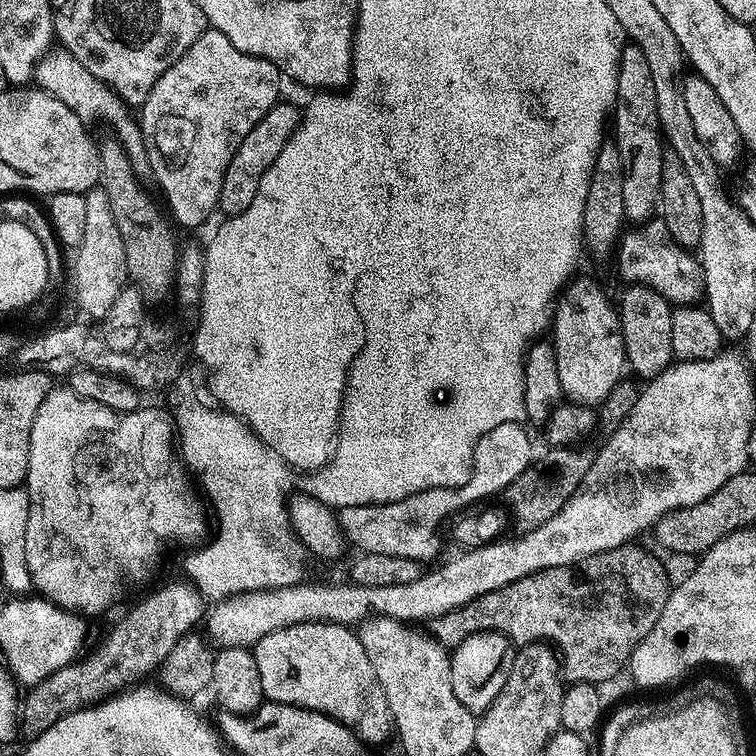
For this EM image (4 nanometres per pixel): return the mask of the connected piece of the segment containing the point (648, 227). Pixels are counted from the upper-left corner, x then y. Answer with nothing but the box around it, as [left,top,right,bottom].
[618,218,704,306]

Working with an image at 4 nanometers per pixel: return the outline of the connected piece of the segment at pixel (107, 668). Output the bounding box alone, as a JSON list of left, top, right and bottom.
[20,581,206,737]

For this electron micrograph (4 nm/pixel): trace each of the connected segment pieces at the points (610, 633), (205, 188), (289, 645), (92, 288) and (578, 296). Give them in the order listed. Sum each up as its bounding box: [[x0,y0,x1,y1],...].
[[430,542,670,686],[138,30,282,228],[254,622,394,746],[72,186,129,321],[550,279,625,406]]

